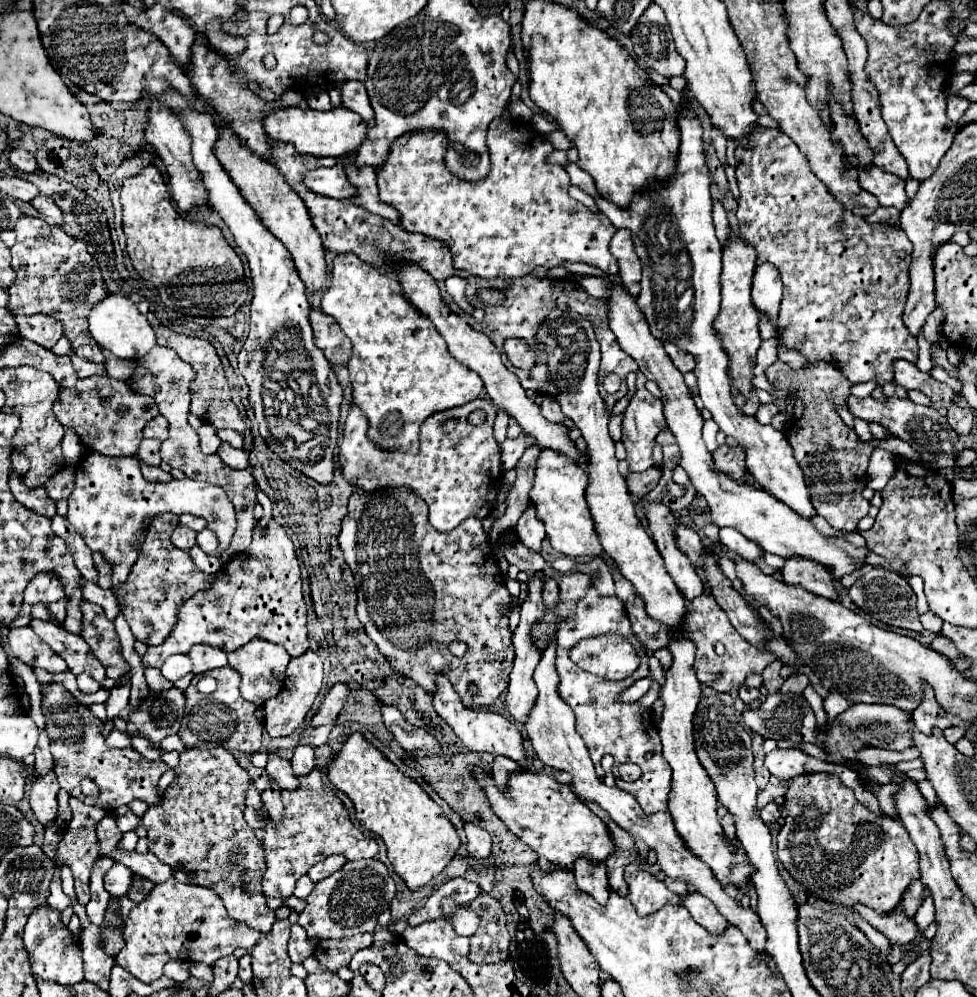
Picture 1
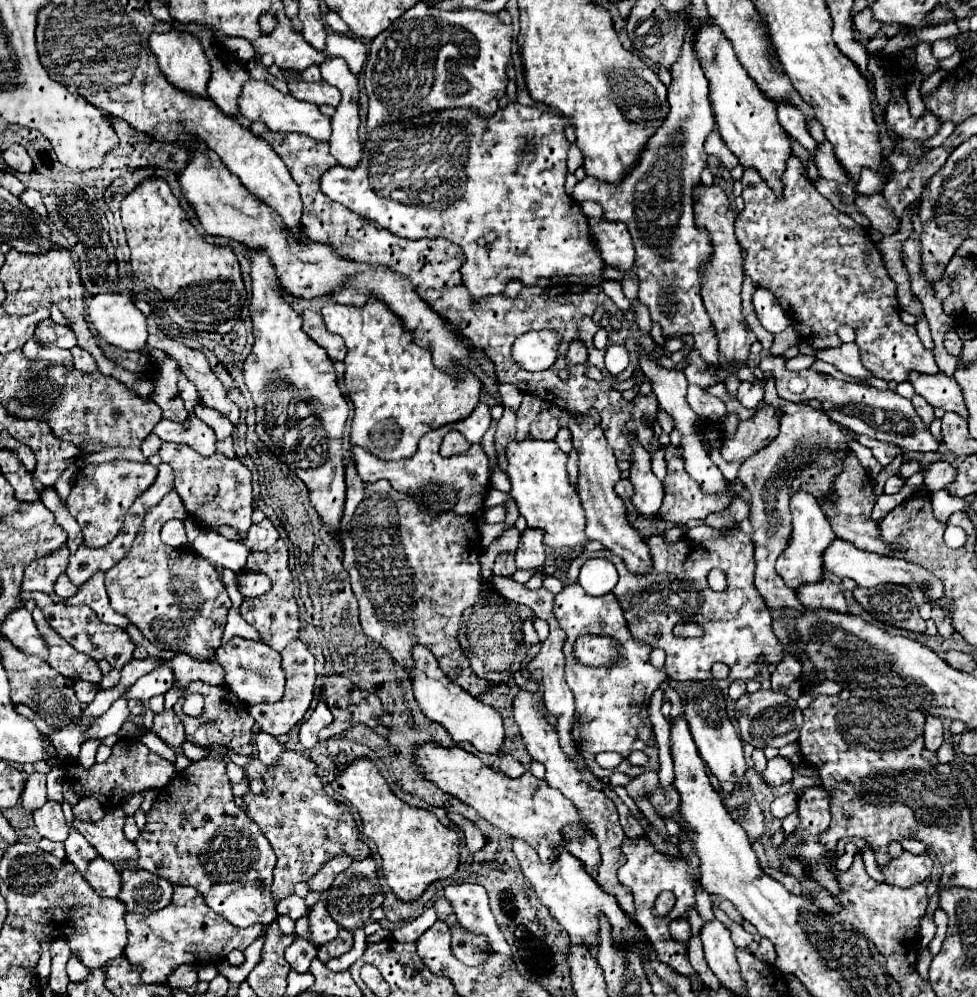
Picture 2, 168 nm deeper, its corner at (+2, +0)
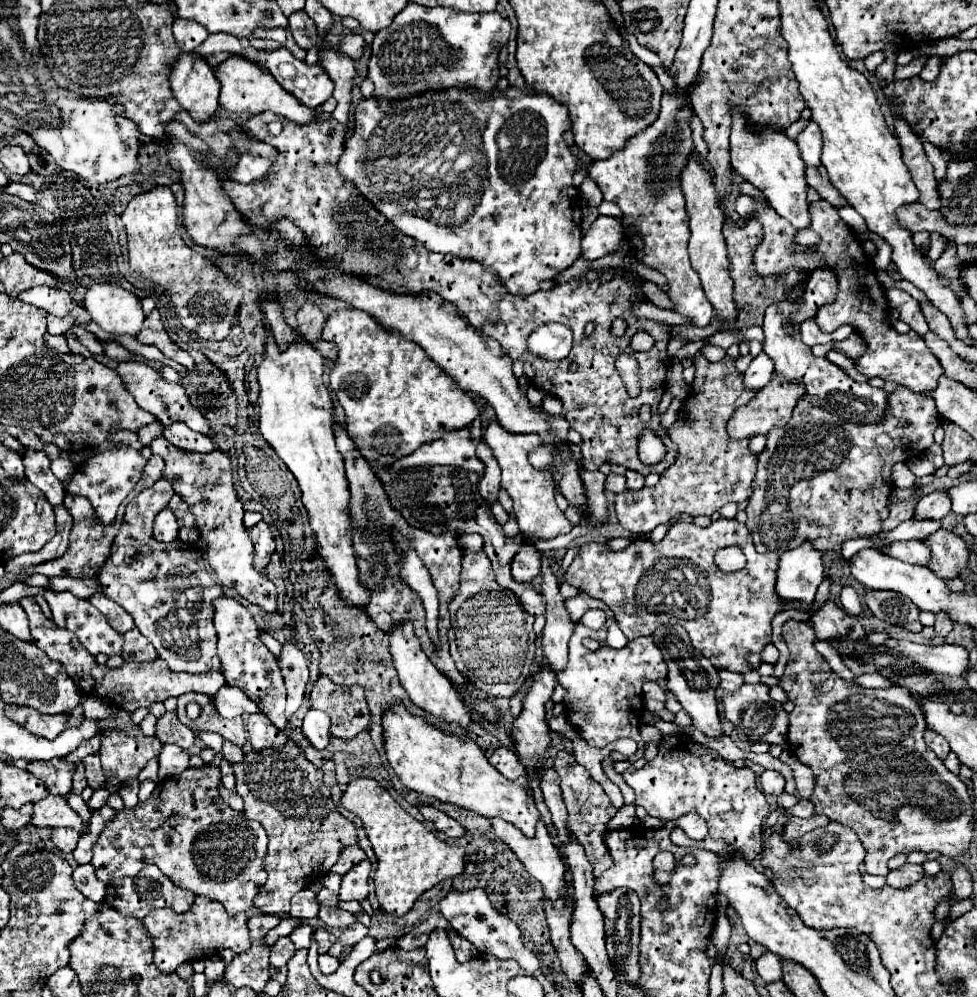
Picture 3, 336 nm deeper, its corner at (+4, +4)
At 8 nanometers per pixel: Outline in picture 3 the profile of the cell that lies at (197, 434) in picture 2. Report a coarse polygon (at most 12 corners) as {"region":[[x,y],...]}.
{"region":[[184,422],[166,426],[164,438],[182,450],[212,452],[208,436]]}

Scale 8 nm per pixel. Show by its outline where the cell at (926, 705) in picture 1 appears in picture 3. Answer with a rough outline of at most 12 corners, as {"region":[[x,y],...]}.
{"region":[[924,732],[924,742],[938,758],[950,752],[946,738]]}

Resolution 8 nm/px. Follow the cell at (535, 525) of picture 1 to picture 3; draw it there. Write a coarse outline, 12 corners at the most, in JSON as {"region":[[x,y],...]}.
{"region":[[526,540],[512,560],[516,582],[540,574],[542,552]]}

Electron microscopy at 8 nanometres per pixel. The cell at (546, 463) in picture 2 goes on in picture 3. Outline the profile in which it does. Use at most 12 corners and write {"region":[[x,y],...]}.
{"region":[[490,422],[502,488],[520,532],[548,540],[572,530],[554,500],[550,468],[528,460],[538,434],[510,434]]}

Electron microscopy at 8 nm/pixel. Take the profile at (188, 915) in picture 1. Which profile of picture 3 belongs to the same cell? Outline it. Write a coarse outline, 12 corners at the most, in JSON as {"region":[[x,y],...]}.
{"region":[[196,896],[142,920],[164,974],[250,948],[248,916]]}

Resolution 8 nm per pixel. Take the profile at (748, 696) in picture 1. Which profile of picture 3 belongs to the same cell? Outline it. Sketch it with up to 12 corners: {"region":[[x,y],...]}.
{"region":[[720,672],[720,686],[734,692],[744,684],[744,676]]}

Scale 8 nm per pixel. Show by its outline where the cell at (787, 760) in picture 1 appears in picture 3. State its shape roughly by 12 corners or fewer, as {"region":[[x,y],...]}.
{"region":[[764,770],[762,790],[772,796],[784,792],[784,778],[776,770]]}

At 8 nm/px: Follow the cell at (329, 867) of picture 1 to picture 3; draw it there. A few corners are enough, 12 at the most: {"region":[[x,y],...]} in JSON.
{"region":[[360,846],[342,850],[330,872],[344,876],[364,858]]}

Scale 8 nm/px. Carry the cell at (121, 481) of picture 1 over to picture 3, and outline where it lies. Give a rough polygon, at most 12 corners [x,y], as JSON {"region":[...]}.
{"region":[[130,446],[86,460],[68,494],[112,524],[146,466]]}

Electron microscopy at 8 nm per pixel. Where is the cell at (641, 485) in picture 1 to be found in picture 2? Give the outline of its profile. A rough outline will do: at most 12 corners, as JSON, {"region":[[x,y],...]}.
{"region":[[618,480],[614,486],[622,500],[634,494],[630,480]]}

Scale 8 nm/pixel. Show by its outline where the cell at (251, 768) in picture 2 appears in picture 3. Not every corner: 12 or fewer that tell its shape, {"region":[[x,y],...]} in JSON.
{"region":[[224,742],[222,756],[230,764],[242,762],[242,748]]}

